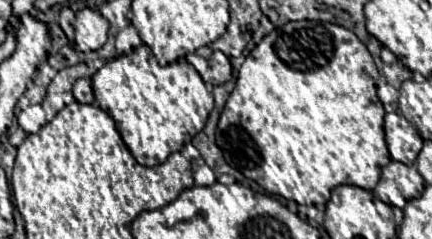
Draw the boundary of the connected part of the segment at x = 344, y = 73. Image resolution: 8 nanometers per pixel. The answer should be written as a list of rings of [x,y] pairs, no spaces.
[[[295,21],[295,23],[287,23],[283,27],[277,27],[267,37],[263,37],[263,41],[245,59],[245,63],[239,71],[239,77],[237,77],[237,85],[235,85],[231,97],[227,99],[227,105],[225,105],[219,125],[217,125],[217,145],[223,151],[223,157],[231,167],[241,171],[245,177],[251,177],[253,181],[257,181],[269,193],[281,195],[289,201],[294,200],[299,205],[317,205],[317,203],[325,205],[329,201],[331,189],[337,185],[357,185],[361,189],[371,191],[379,183],[381,169],[391,161],[387,143],[385,143],[385,131],[383,131],[385,109],[375,91],[377,77],[379,77],[379,73],[377,73],[371,53],[349,29],[333,25],[333,23],[319,23],[319,21]]]

